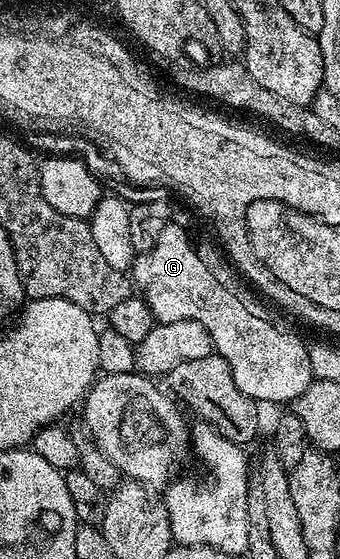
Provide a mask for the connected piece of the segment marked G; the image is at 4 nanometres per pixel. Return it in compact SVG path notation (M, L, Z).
M172 220L168 222L165 228L161 228L161 236L157 236L157 244L153 244L153 248L136 253L134 262L129 267L130 277L133 279L133 286L136 291L149 304L149 308L155 316L156 323L160 322L176 322L177 320L197 320L197 324L201 324L211 337L211 344L214 353L219 354L229 364L229 368L233 368L233 380L237 380L237 388L241 388L241 392L245 392L245 396L255 399L256 403L263 402L287 402L294 403L295 399L300 398L312 384L313 377L311 374L309 350L299 338L294 338L291 334L286 334L283 330L278 330L271 322L266 322L259 314L254 314L225 283L219 282L219 278L203 263L203 258L197 251L191 247L191 238L187 235L187 230L183 226L178 226L178 221Z

